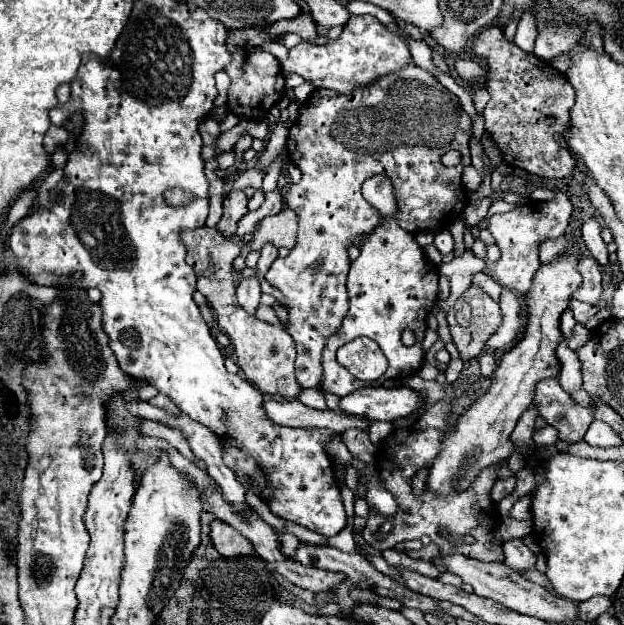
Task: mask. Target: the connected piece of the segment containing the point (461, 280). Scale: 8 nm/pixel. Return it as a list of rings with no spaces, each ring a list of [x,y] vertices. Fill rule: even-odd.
[[[466,250],[462,256],[456,256],[450,264],[438,266],[438,272],[450,280],[450,288],[452,288],[450,298],[444,300],[444,302],[440,302],[438,306],[444,312],[448,312],[454,306],[454,302],[462,296],[462,292],[466,288],[470,288],[474,274],[484,272],[484,270],[486,270],[486,262],[480,260],[480,258],[476,258],[472,254],[472,250]]]

